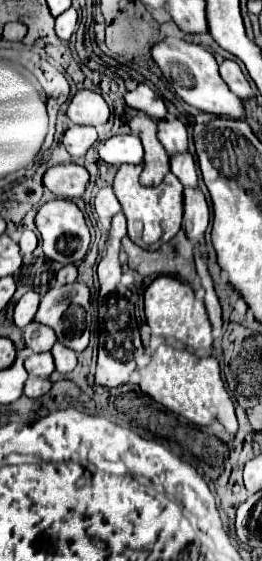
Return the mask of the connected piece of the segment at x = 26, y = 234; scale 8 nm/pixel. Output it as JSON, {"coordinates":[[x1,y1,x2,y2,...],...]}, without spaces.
{"coordinates":[[24,230,21,232,18,244,22,253,30,254,37,247,38,238,33,231]]}

